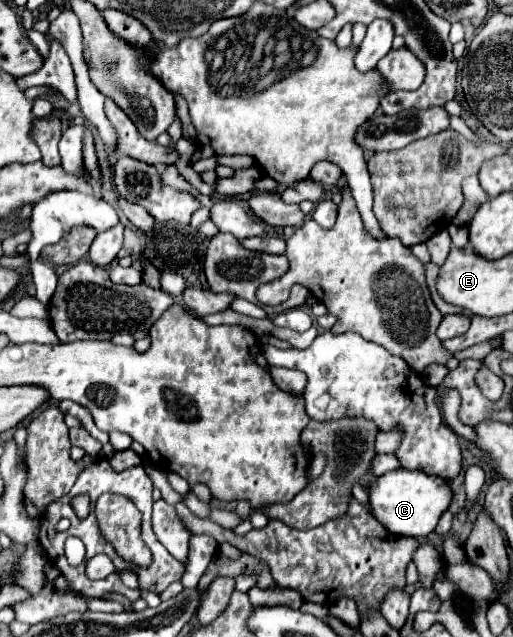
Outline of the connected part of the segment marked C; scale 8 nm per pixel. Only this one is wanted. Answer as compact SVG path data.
M398 468L390 470L388 474L382 474L372 482L372 486L368 488L368 502L372 516L392 534L424 538L436 528L442 512L448 510L452 502L452 492L450 484L444 482L442 478Z

